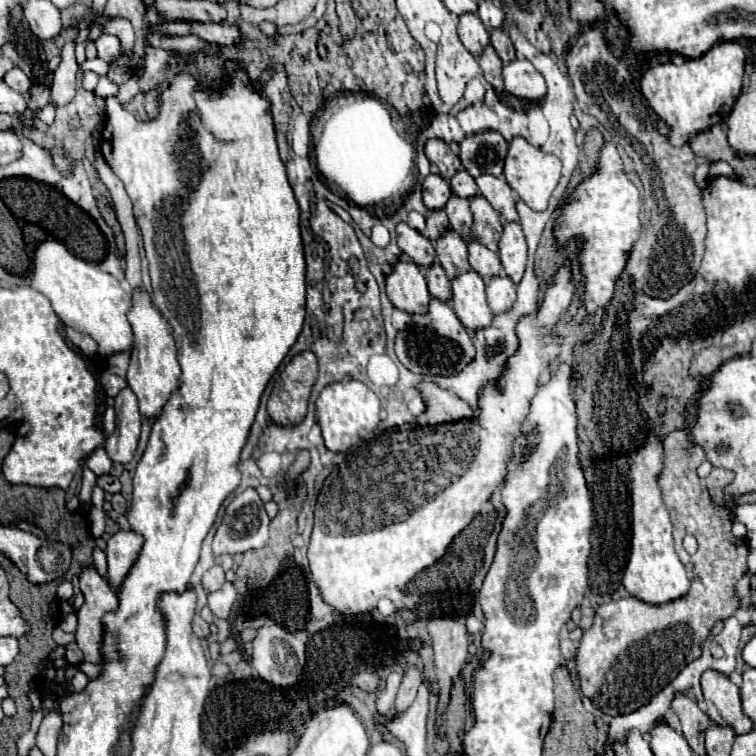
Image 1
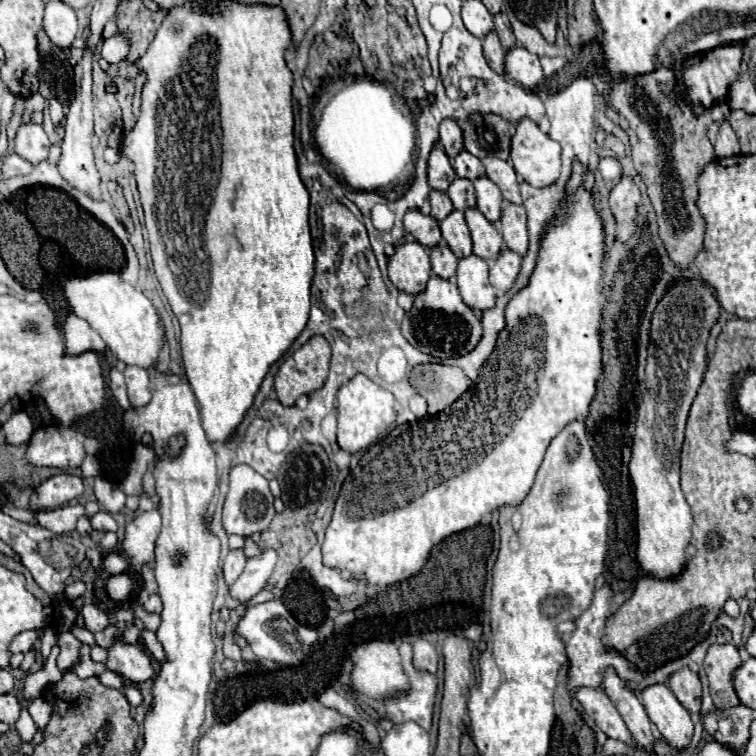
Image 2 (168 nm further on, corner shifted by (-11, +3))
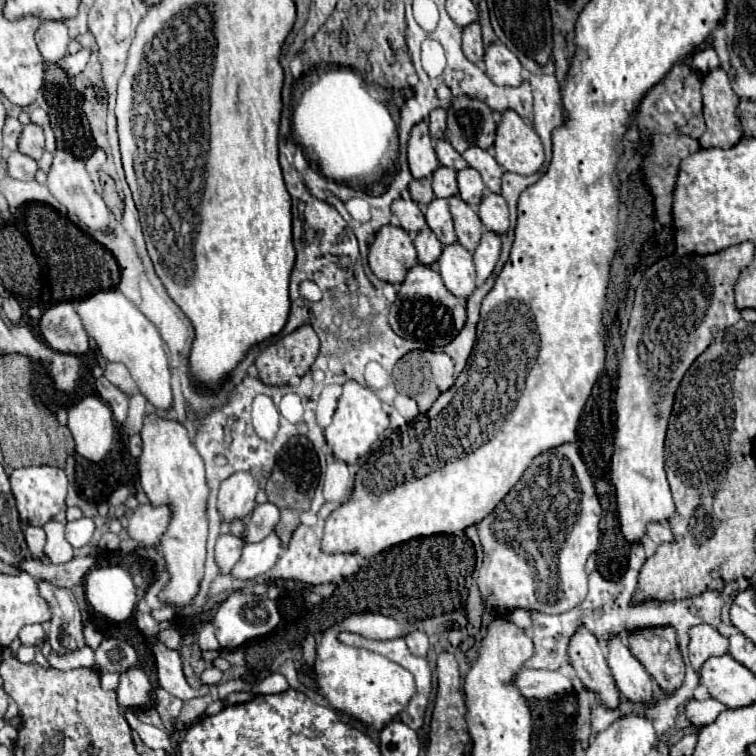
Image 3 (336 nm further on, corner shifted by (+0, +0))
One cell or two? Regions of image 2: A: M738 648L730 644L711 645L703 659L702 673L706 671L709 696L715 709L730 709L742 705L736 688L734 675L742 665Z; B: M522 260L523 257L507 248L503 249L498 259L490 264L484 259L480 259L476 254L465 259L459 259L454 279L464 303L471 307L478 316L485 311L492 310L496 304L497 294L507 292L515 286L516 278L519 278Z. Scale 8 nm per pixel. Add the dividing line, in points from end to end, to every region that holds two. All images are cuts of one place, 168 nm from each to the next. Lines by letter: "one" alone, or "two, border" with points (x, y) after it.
A: one
B: two, border (489, 264), (488, 279), (498, 292)

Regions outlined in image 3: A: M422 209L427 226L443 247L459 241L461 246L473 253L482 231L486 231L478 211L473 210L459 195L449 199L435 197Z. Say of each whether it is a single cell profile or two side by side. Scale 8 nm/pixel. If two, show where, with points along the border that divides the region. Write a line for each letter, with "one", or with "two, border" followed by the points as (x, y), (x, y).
A: two, border (448, 199), (449, 213), (457, 240)

